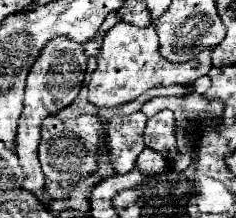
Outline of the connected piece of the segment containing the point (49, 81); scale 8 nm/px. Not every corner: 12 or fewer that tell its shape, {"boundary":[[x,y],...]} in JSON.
{"boundary":[[54,37],[26,81],[16,155],[22,189],[46,193],[40,125],[76,99],[84,47]]}

